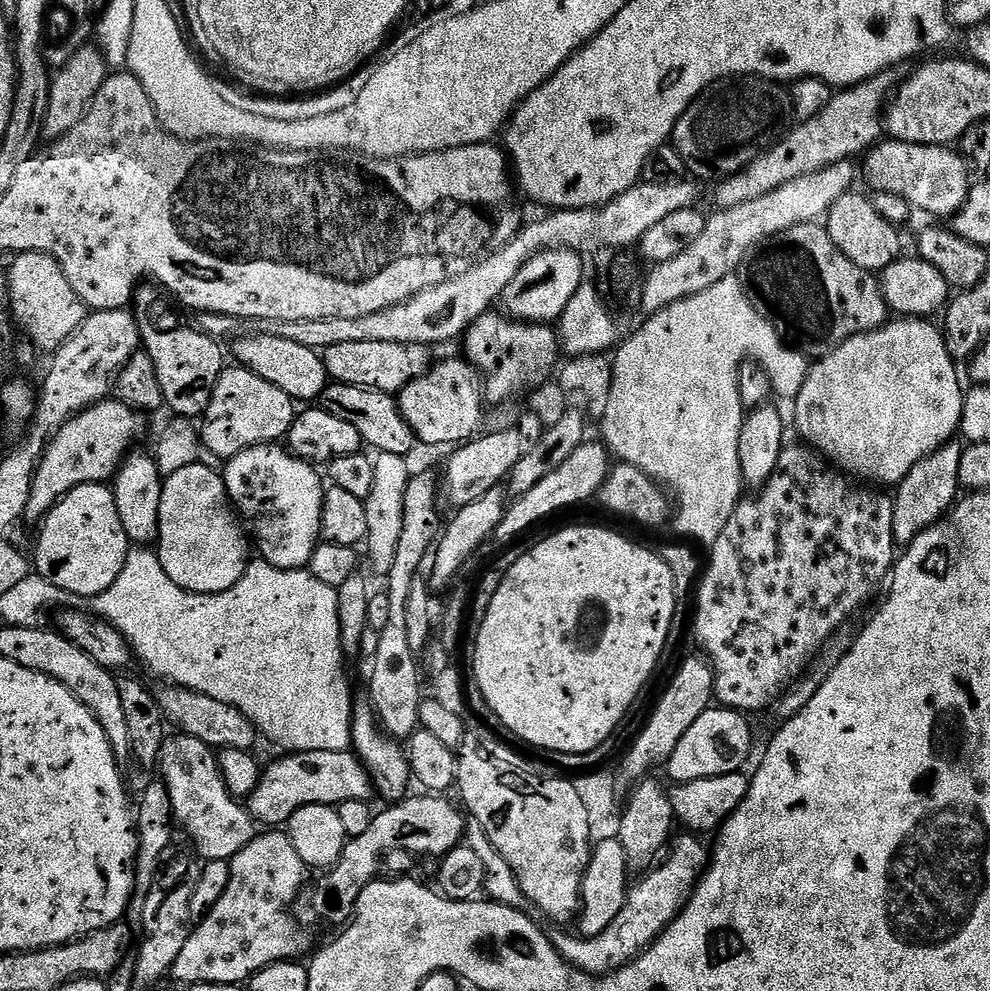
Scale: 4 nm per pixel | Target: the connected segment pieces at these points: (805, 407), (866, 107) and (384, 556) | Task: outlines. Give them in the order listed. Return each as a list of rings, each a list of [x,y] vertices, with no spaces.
[[[896,318],[874,332],[864,332],[860,336],[852,336],[844,344],[838,344],[827,354],[821,355],[824,357],[817,364],[815,361],[809,367],[806,382],[802,382],[802,390],[794,397],[796,428],[800,431],[801,438],[804,439],[801,441],[815,449],[825,460],[831,462],[845,474],[851,474],[861,481],[871,482],[876,486],[888,486],[884,484],[896,486],[906,478],[906,474],[910,474],[910,470],[914,470],[914,466],[923,456],[929,456],[934,450],[938,450],[947,441],[953,439],[960,427],[966,392],[963,387],[960,389],[960,376],[956,373],[958,364],[948,352],[944,333],[937,325],[935,328],[932,323],[933,321],[928,318]]]
[[[891,71],[872,76],[861,84],[853,84],[837,91],[832,100],[814,118],[801,120],[796,129],[785,131],[772,147],[744,167],[743,172],[723,177],[716,188],[717,209],[723,210],[753,201],[754,198],[778,190],[786,182],[806,174],[814,174],[826,166],[852,160],[867,153],[885,135],[884,107],[894,88]]]
[[[376,452],[374,466],[374,487],[370,498],[366,498],[366,549],[372,572],[380,578],[387,578],[398,554],[398,541],[402,538],[402,506],[406,506],[406,486],[410,479],[409,461],[398,454]]]

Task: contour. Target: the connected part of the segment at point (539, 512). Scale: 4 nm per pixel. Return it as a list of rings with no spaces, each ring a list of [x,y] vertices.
[[[603,443],[580,444],[578,450],[574,450],[574,454],[570,454],[570,458],[566,458],[566,462],[562,462],[562,466],[550,470],[550,474],[546,474],[546,478],[542,478],[542,482],[538,482],[534,486],[534,490],[515,497],[509,503],[502,522],[496,527],[495,539],[512,540],[515,536],[522,535],[527,528],[534,527],[539,520],[544,520],[547,516],[562,511],[563,508],[572,508],[575,504],[590,499],[591,496],[593,499],[599,493],[604,479],[608,477],[609,467],[610,452]]]

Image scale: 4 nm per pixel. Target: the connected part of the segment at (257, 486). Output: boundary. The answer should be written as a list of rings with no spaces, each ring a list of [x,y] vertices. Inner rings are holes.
[[[273,442],[250,446],[250,450],[242,450],[223,467],[228,498],[250,529],[255,551],[260,551],[259,559],[282,570],[307,569],[314,550],[322,543],[320,527],[326,484],[316,473],[317,465]]]

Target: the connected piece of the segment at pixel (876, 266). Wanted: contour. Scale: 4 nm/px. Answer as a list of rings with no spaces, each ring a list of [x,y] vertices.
[[[859,190],[848,192],[826,214],[826,227],[834,246],[850,258],[850,262],[858,262],[868,272],[879,274],[886,266],[890,266],[896,260],[901,259],[900,236],[897,225],[891,224],[878,214],[878,210],[872,205],[871,199],[863,196]]]

